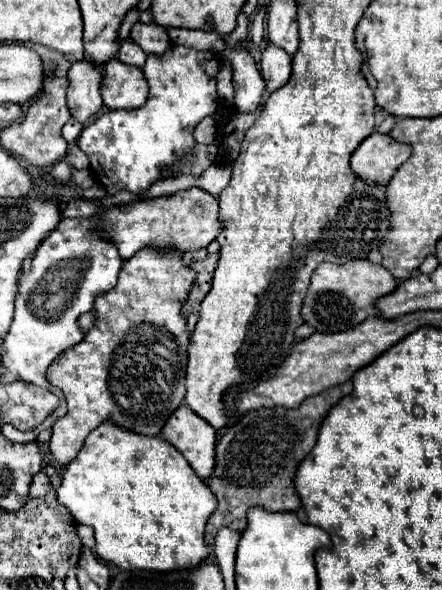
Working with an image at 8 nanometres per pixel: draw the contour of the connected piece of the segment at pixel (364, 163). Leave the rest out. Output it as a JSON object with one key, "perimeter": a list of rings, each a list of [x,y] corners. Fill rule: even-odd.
{"perimeter":[[[370,134],[352,154],[352,172],[366,184],[386,186],[394,172],[410,158],[412,148],[392,140],[388,134]]]}

